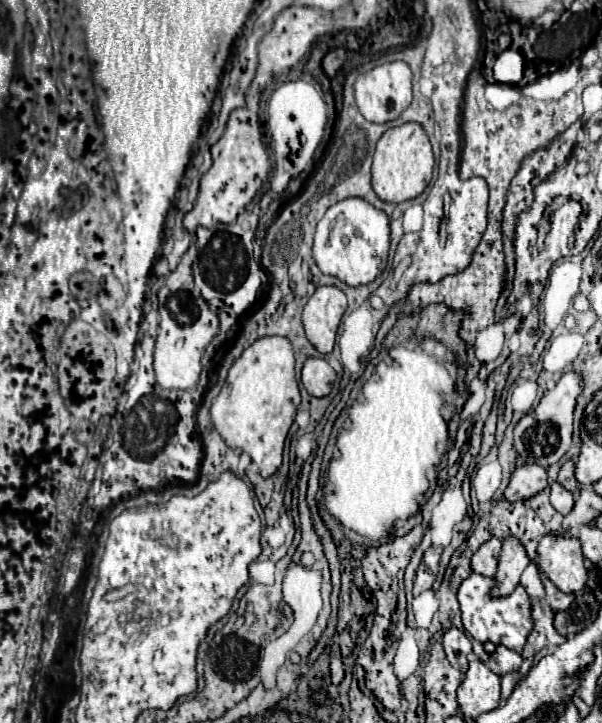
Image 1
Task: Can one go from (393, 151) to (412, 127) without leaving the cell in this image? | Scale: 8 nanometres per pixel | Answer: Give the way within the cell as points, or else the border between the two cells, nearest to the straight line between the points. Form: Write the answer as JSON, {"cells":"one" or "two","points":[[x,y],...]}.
{"cells":"one","points":[[393,149]]}

